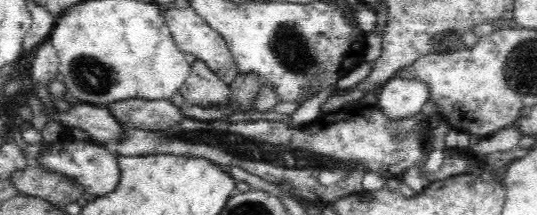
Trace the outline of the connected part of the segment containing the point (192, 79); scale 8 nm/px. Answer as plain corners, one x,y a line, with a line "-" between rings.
195,59
186,82
180,86
180,95
186,104
205,106
220,104
225,106
231,99
229,86
217,77
214,70
208,68
204,60

